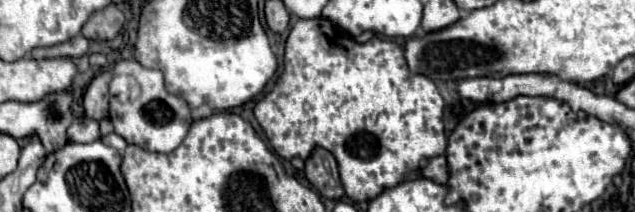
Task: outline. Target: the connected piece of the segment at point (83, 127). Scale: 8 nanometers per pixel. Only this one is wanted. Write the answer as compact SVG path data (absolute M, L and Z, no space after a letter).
M79 117L67 129L67 139L73 143L91 143L99 139L99 123L87 117Z

